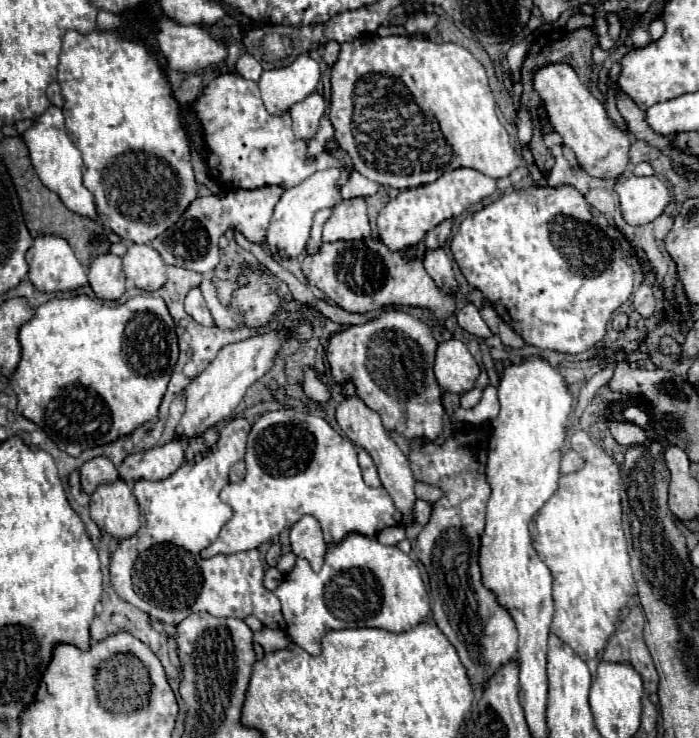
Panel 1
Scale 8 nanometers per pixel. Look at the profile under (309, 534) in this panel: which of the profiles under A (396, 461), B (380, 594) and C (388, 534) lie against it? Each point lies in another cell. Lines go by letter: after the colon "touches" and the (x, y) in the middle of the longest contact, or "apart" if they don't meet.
A: apart
B: touches (310, 563)
C: apart

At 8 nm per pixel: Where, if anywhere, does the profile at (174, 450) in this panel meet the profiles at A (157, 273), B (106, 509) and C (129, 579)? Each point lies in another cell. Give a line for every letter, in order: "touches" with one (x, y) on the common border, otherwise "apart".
A: apart
B: touches (125, 481)
C: touches (163, 478)

